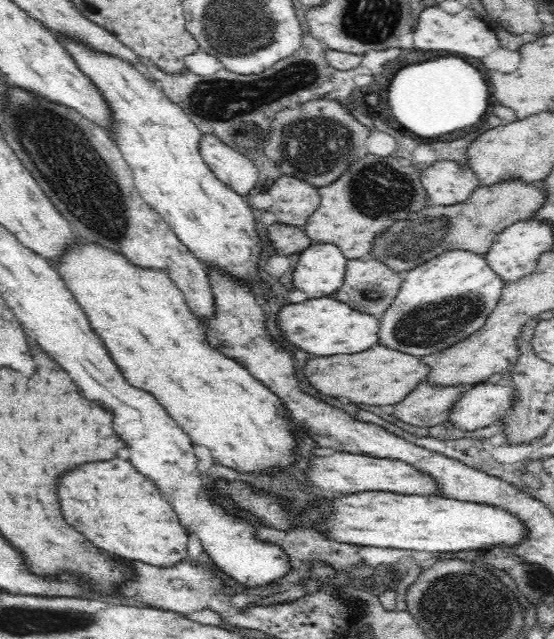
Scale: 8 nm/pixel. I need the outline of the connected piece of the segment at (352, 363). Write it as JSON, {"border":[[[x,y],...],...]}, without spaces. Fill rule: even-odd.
{"border":[[[379,343],[358,352],[310,356],[303,368],[306,379],[319,394],[347,397],[353,403],[379,407],[399,403],[429,372],[429,364],[419,356]]]}

